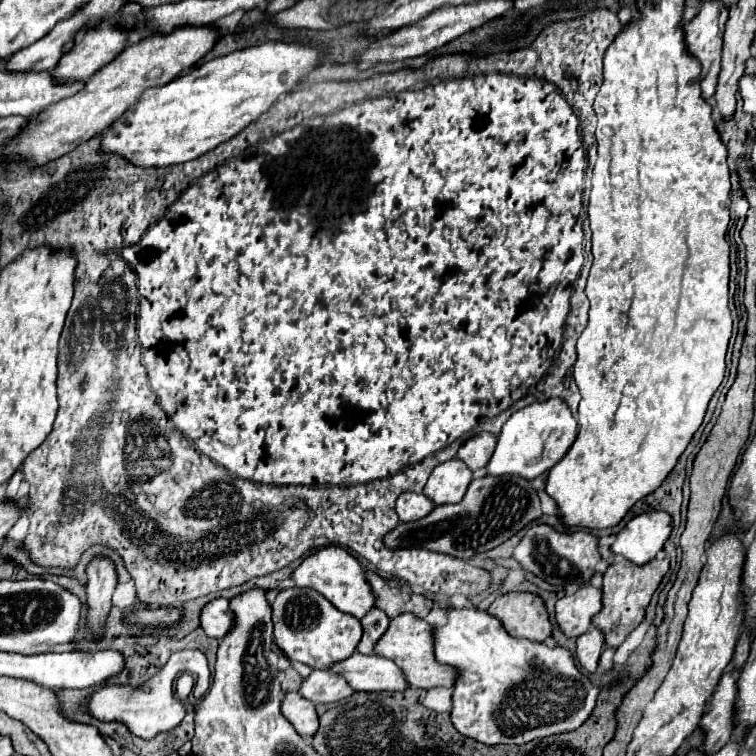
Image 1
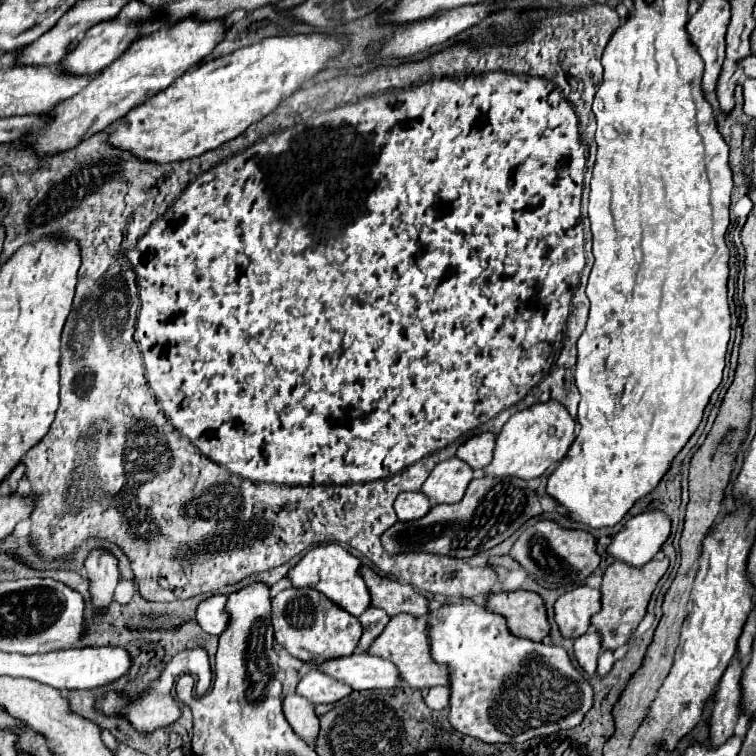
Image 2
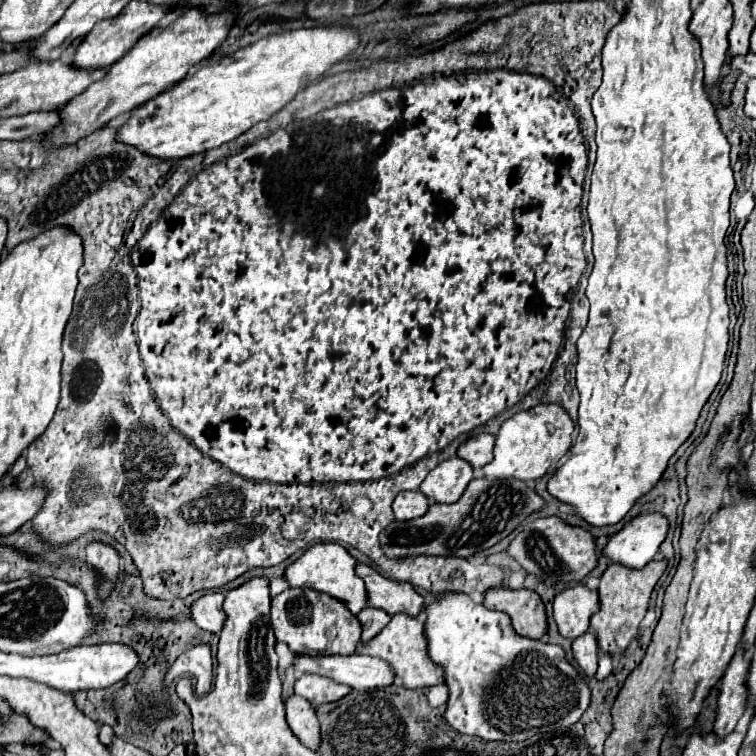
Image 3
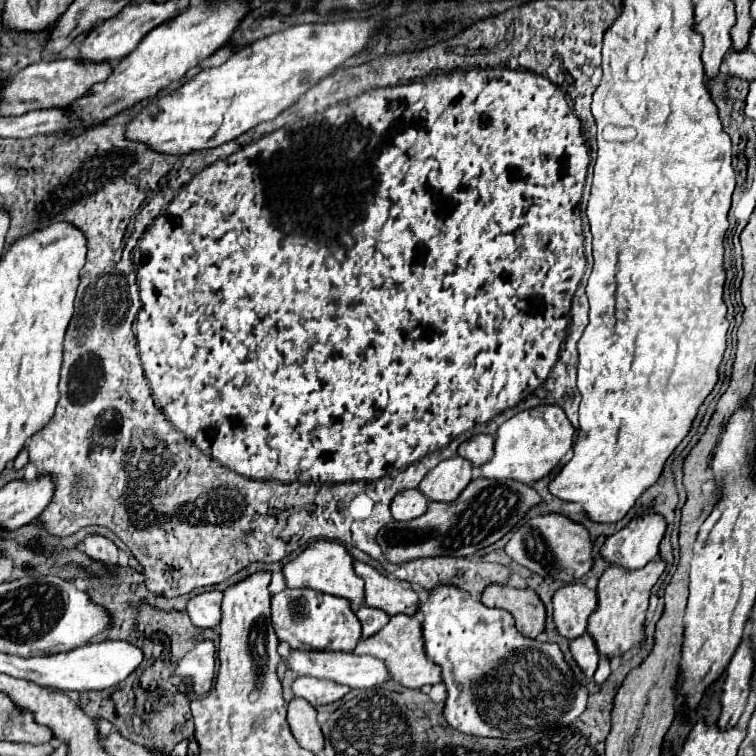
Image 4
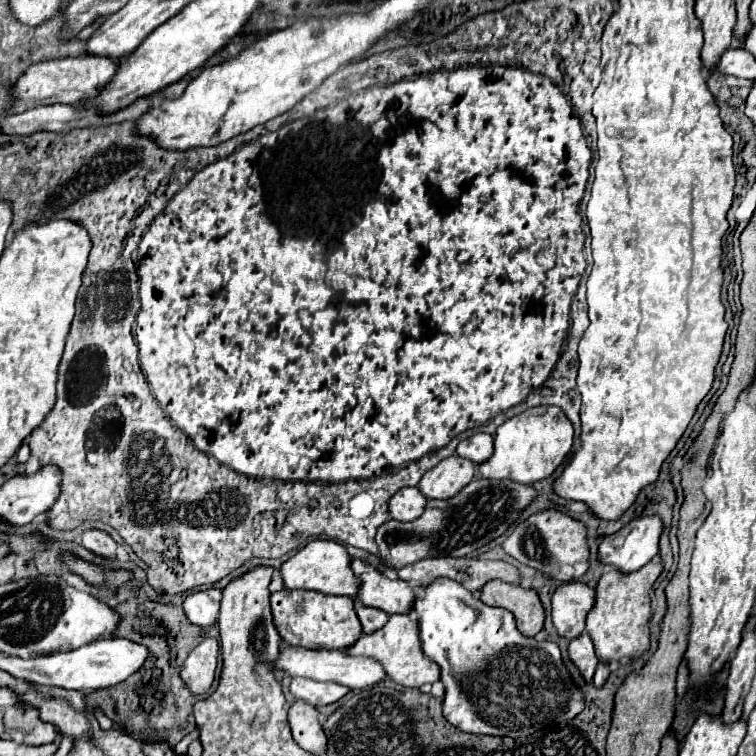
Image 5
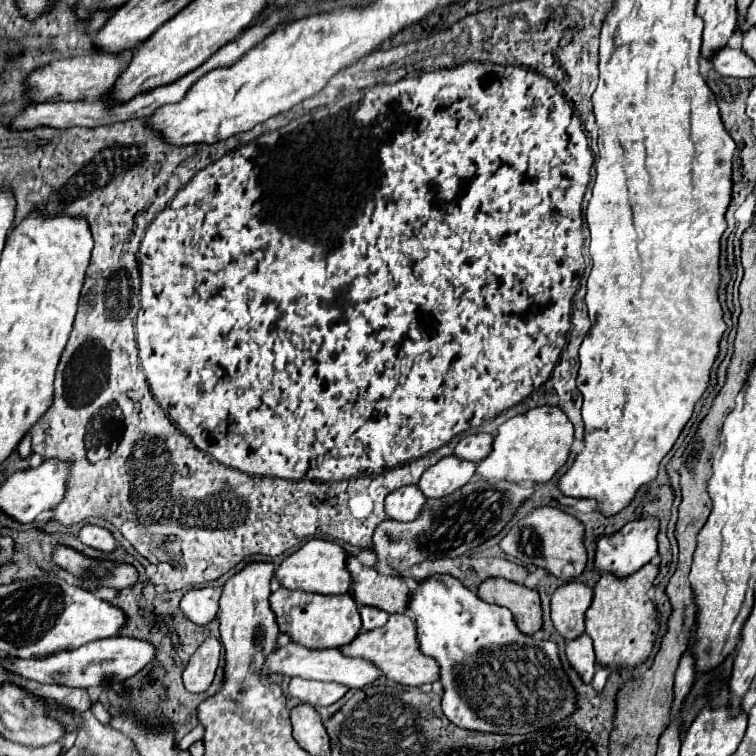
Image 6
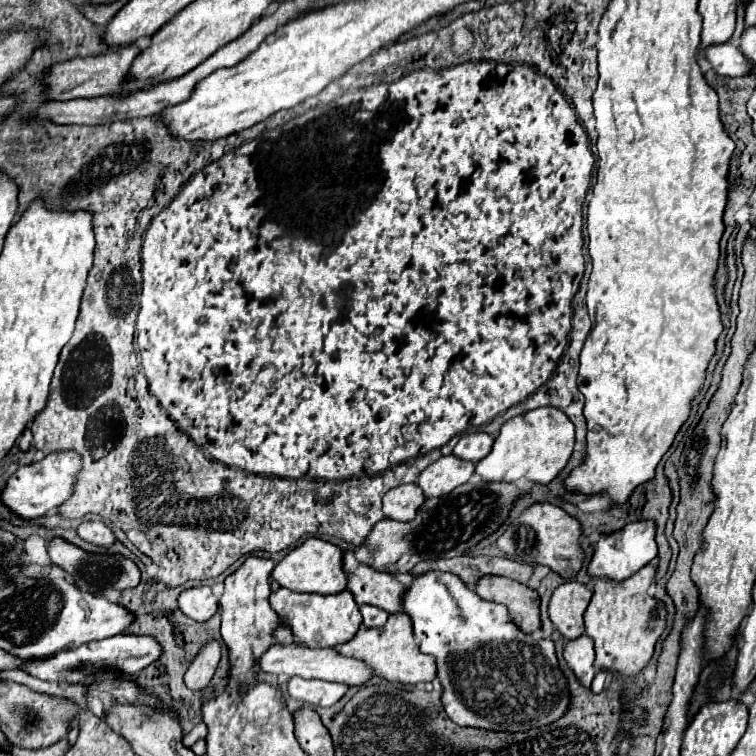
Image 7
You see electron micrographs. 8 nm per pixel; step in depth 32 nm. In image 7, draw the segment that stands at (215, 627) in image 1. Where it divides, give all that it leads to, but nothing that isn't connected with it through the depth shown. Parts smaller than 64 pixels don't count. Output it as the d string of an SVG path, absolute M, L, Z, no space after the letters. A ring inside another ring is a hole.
M196 586L196 588L186 588L180 592L178 596L178 608L198 620L198 622L204 622L208 620L216 608L218 608L218 598L212 594L210 586Z

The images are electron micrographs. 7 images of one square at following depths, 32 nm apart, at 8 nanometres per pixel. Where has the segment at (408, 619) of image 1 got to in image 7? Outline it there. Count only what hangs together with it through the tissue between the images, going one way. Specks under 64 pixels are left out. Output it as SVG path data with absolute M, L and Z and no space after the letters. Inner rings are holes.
M396 612L388 616L388 622L382 628L364 628L360 626L356 636L348 640L348 644L340 644L334 648L338 654L364 660L368 668L374 668L376 676L400 682L400 684L420 684L420 682L432 682L436 676L436 664L430 654L422 654L420 648L416 648L416 640L412 636L412 622L408 620L408 614Z

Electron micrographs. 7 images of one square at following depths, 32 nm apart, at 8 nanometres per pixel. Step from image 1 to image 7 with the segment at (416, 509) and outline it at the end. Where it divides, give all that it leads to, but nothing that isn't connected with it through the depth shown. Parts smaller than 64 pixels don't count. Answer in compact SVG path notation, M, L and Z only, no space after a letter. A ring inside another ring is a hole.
M400 484L384 494L382 510L386 518L408 522L414 518L416 510L422 506L424 500L426 498L418 484Z

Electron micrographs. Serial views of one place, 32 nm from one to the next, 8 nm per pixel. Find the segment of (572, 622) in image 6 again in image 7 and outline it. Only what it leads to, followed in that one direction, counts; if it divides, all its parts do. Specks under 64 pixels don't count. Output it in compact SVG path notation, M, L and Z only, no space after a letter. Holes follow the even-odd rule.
M568 580L552 592L548 614L550 614L552 624L564 638L574 640L582 636L584 632L582 616L590 598L592 598L590 588L576 580Z

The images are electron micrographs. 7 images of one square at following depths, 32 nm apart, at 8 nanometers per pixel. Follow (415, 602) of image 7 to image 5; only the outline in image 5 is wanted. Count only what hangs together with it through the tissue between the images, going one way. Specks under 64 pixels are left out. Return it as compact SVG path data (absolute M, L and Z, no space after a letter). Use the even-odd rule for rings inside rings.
M438 578L434 580L432 584L424 586L424 598L416 598L414 604L412 604L412 610L418 614L418 630L420 630L420 640L422 640L422 650L424 654L434 660L440 668L442 668L442 684L446 688L446 694L444 694L444 702L442 702L442 708L444 708L444 718L464 730L464 732L474 732L474 734L490 734L490 736L528 736L536 730L542 730L542 728L548 728L548 726L556 726L556 724L562 724L562 722L568 722L572 720L576 714L580 714L580 710L584 708L584 698L582 698L582 692L574 686L568 670L564 668L562 664L562 656L560 656L560 648L556 642L550 642L550 640L544 640L544 642L538 642L534 638L528 638L528 636L522 636L516 628L516 622L514 622L514 616L512 612L504 610L504 608L496 608L496 606L486 606L482 600L474 598L472 592L468 592L460 582L456 580L448 580L448 578Z

